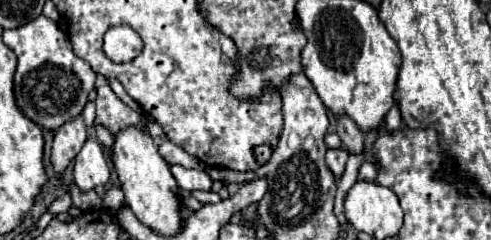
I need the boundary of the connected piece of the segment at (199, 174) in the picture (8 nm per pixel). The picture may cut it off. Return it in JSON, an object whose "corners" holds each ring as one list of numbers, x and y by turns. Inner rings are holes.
{"corners":[[174,167,174,179,178,181,178,185,186,191,192,189,202,189,202,191,210,191,212,187,212,179,204,169,186,169,186,167]]}

